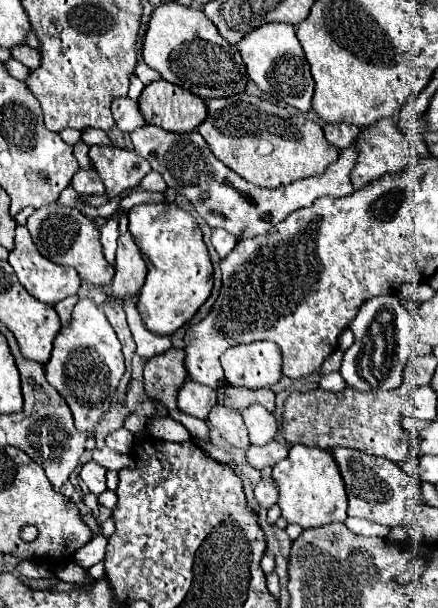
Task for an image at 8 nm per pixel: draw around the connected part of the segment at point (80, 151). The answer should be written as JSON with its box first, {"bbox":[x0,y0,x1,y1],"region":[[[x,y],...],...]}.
{"bbox":[74,140,90,168],"region":[[[82,140],[74,144],[74,156],[78,158],[80,162],[80,168],[88,168],[90,164],[90,158],[88,158],[88,144],[84,144]]]}

